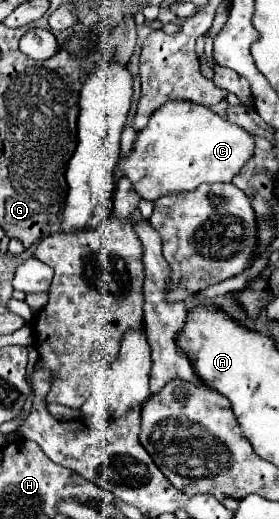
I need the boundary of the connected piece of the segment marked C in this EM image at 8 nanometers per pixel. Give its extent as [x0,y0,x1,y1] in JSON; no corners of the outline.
[119,100,253,200]

